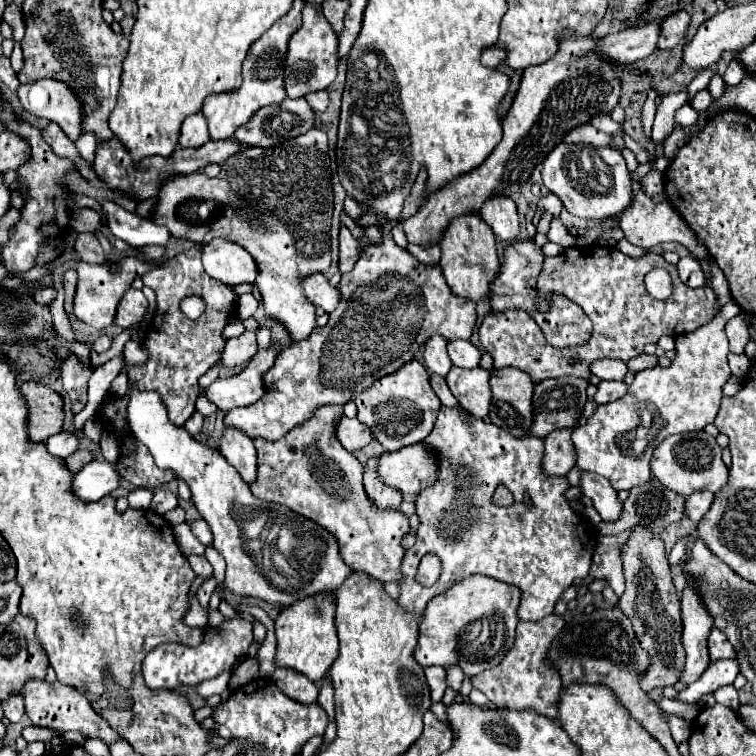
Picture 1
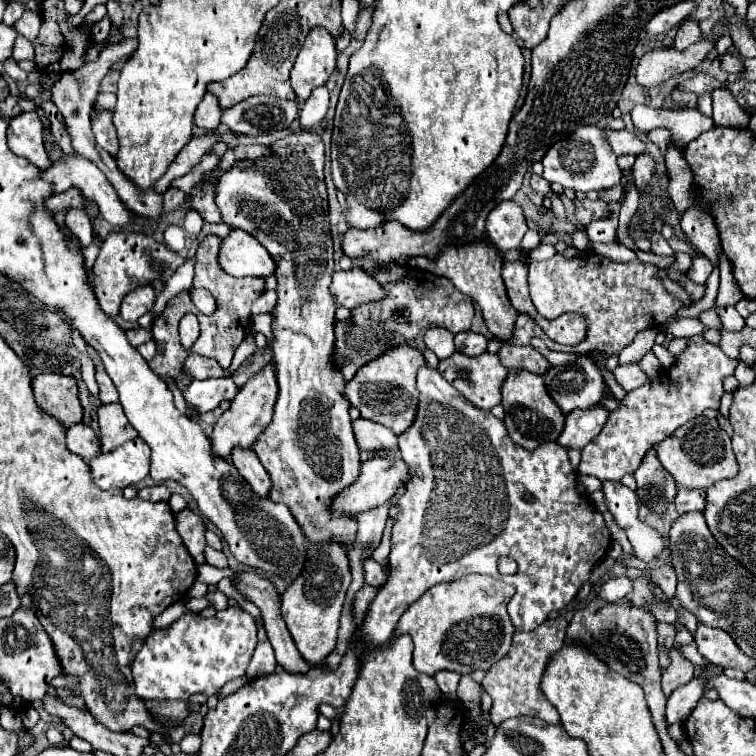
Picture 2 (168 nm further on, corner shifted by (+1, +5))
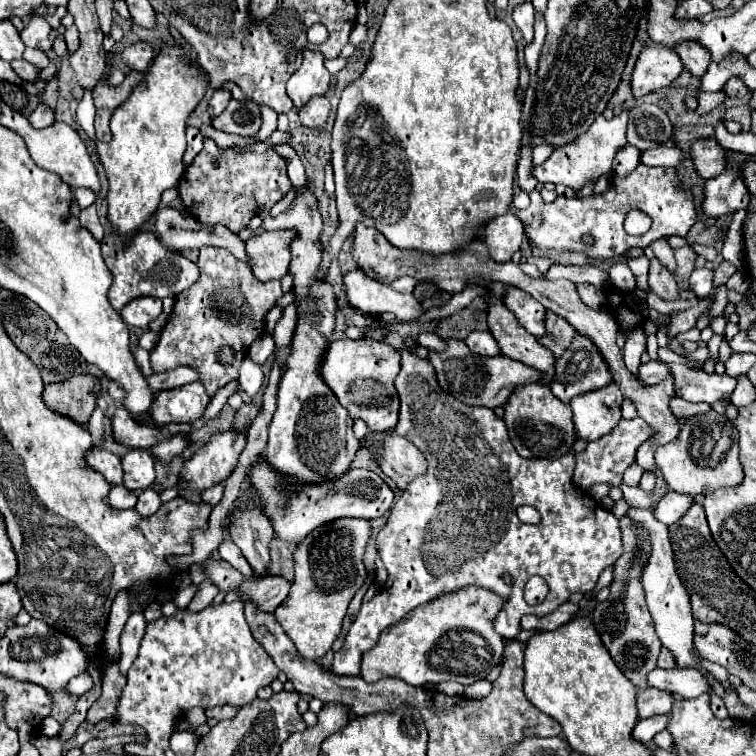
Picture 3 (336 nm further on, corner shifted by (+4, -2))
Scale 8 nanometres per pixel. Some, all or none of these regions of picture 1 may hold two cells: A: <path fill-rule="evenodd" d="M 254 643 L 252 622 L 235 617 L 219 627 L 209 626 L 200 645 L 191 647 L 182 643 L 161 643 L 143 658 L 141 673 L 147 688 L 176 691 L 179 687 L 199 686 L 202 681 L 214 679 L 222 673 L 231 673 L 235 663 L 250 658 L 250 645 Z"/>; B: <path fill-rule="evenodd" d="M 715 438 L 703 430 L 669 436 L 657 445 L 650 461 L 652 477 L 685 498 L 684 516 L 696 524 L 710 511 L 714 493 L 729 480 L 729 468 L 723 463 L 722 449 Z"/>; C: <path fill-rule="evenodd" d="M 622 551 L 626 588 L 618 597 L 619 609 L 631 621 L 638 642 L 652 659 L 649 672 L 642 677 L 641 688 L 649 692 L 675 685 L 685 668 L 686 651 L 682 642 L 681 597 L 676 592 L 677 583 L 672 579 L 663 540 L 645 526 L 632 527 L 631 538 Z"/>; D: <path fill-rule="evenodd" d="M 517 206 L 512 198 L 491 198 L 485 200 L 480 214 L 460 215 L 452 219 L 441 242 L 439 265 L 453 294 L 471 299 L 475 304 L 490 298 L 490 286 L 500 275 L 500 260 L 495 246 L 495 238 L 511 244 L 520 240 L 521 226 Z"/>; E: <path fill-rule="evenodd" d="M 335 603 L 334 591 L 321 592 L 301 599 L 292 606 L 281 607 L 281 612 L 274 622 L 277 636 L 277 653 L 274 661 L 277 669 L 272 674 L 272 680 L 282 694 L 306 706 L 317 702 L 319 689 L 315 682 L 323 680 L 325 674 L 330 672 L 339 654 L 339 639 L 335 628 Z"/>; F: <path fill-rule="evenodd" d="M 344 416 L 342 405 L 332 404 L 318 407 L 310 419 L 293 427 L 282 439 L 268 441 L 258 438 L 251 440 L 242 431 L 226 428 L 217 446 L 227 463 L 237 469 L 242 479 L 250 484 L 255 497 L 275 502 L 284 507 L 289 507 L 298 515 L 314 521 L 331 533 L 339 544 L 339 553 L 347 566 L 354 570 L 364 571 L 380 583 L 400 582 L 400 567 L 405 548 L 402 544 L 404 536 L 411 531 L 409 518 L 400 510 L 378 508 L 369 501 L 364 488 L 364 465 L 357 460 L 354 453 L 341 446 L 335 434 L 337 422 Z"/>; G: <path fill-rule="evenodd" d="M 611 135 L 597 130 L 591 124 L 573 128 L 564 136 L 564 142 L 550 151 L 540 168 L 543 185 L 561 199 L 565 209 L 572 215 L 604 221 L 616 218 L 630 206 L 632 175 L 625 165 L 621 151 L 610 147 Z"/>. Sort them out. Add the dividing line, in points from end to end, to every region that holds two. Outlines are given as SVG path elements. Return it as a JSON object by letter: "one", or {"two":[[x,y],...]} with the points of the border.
{"A":"one","B":{"two":[[713,493],[709,490],[700,490],[693,492],[685,498]]},"C":"one","D":{"two":[[480,214],[480,218],[491,229],[495,237]]},"E":{"two":[[277,668],[287,666],[314,682]]},"F":{"two":[[254,440],[257,471],[256,478],[250,484]]},"G":{"two":[[564,142],[583,142],[594,146],[609,146]]}}

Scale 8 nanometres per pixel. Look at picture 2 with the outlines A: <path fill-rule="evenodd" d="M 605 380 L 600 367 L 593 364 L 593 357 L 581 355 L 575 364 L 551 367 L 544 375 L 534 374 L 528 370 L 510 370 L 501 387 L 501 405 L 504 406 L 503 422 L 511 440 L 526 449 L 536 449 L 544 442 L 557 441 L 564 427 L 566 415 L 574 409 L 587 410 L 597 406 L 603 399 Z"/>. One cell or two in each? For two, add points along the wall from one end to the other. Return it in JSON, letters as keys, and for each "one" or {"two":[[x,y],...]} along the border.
{"A":{"two":[[543,375],[544,388],[549,397],[565,415]]}}

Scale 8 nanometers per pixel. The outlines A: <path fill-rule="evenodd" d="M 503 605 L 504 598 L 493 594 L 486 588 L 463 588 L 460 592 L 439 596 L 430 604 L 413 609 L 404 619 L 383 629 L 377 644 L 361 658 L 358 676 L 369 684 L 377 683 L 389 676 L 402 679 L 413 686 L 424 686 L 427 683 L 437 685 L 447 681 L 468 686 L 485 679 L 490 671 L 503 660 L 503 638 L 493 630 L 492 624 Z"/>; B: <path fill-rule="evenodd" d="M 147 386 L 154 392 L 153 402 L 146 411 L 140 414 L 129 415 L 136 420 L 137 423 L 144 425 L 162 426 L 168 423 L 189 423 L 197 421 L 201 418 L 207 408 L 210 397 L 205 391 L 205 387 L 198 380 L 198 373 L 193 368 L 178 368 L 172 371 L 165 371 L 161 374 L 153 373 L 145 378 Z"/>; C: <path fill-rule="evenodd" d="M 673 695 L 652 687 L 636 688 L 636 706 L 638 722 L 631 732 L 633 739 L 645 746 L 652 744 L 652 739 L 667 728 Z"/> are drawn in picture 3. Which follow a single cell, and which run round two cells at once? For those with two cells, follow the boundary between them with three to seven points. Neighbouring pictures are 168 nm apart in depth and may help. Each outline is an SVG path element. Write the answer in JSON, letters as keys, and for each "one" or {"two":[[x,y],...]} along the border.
{"A":"one","B":{"two":[[197,380],[175,386],[154,392]]},"C":{"two":[[667,714],[648,716],[638,720]]}}

